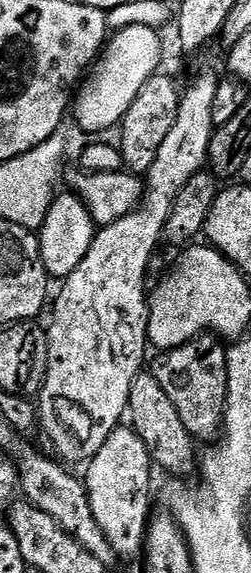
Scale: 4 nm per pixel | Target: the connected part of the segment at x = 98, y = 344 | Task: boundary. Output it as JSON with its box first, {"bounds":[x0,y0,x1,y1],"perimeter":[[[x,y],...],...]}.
{"bounds":[37,73,220,462],"perimeter":[[[203,73],[188,89],[182,90],[177,107],[177,119],[163,140],[153,167],[145,175],[143,200],[139,206],[117,223],[102,226],[96,232],[93,243],[81,259],[81,263],[62,282],[63,290],[55,301],[55,310],[51,313],[51,325],[47,329],[47,374],[43,390],[37,394],[37,417],[41,429],[47,432],[49,440],[55,444],[54,456],[60,462],[90,462],[101,443],[109,439],[114,429],[120,428],[127,413],[129,387],[133,379],[144,368],[143,360],[147,357],[147,303],[149,300],[149,270],[151,258],[156,256],[155,249],[164,240],[163,228],[173,211],[181,187],[193,179],[193,175],[204,172],[208,164],[207,152],[211,146],[211,137],[215,133],[213,123],[213,99],[217,96],[220,74]]]}

